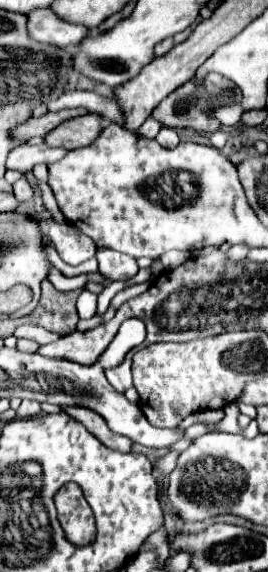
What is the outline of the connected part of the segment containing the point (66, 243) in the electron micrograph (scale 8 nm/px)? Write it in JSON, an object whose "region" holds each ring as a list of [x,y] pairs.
{"region":[[[31,183],[31,187],[35,189],[37,217],[43,221],[45,233],[49,235],[51,243],[55,245],[59,257],[67,264],[81,264],[91,257],[95,257],[97,249],[93,247],[93,241],[87,235],[83,235],[81,231],[77,231],[77,227],[73,227],[71,223],[57,223],[53,219],[51,211],[43,205],[37,185]]]}

